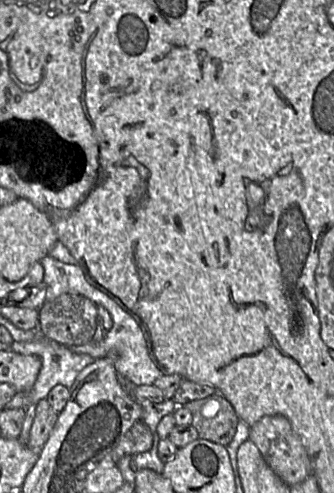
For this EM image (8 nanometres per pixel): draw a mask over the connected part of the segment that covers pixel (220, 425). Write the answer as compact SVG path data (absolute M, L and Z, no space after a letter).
M220 393L185 403L193 416L191 425L200 439L227 446L233 439L239 418L231 403Z

